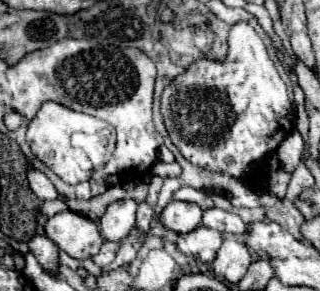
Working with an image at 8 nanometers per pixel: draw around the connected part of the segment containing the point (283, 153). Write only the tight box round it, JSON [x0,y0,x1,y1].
[277,128,304,171]

